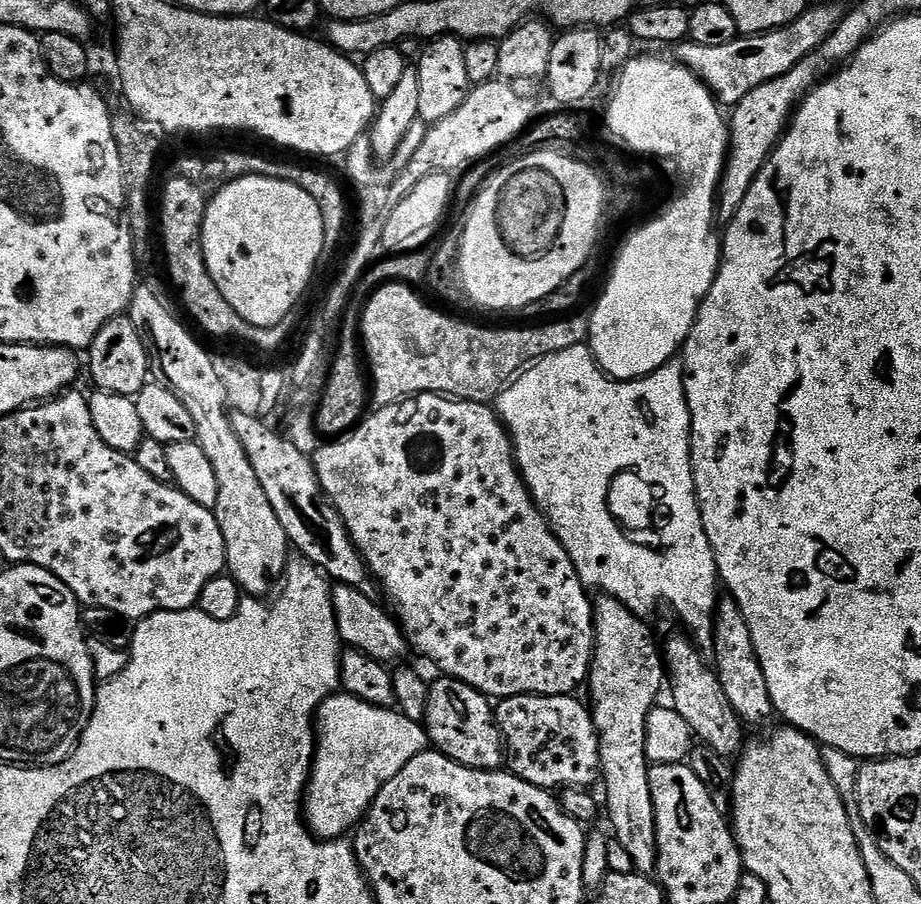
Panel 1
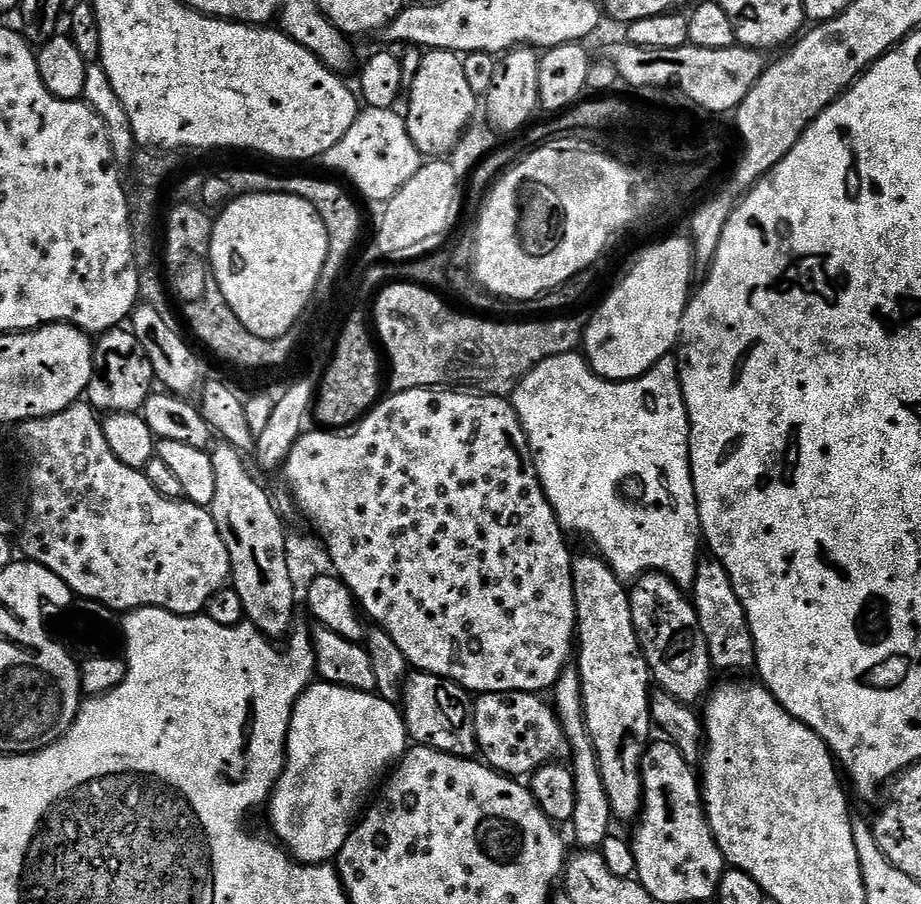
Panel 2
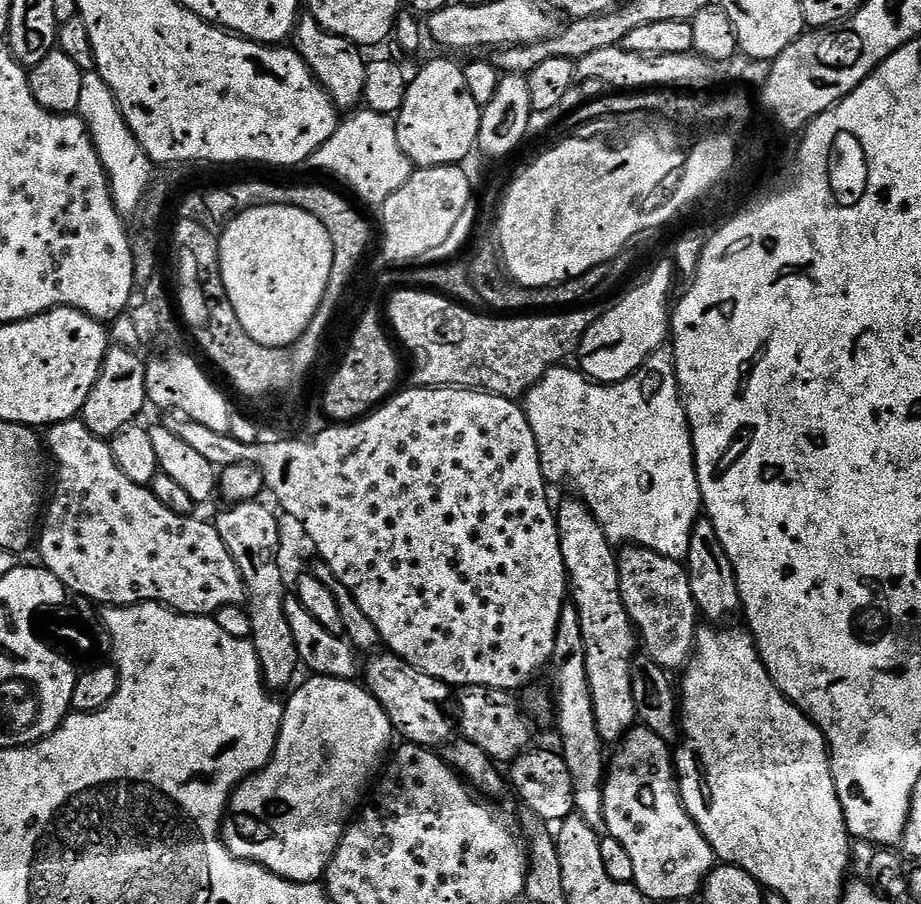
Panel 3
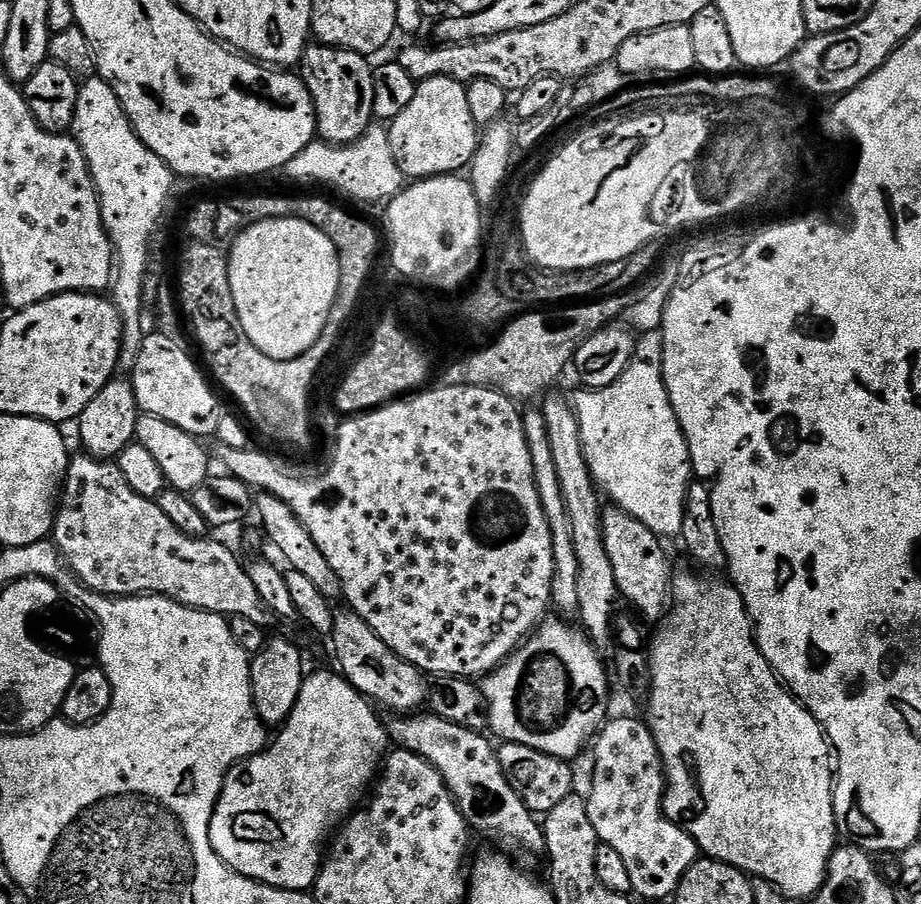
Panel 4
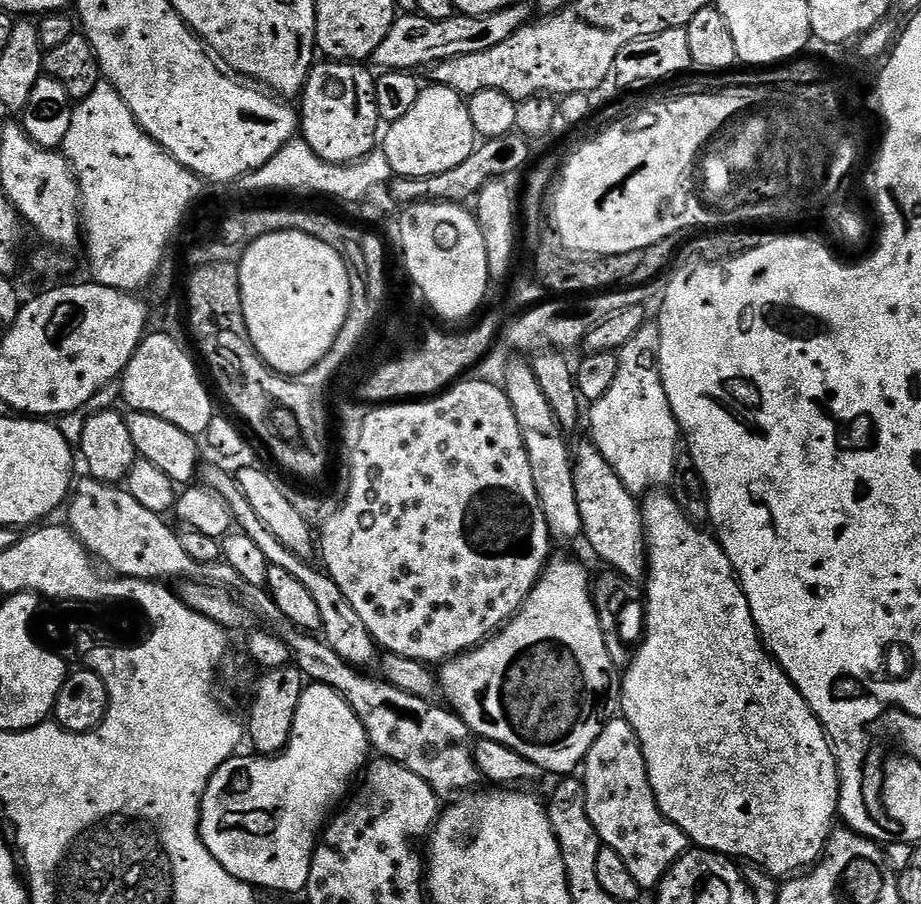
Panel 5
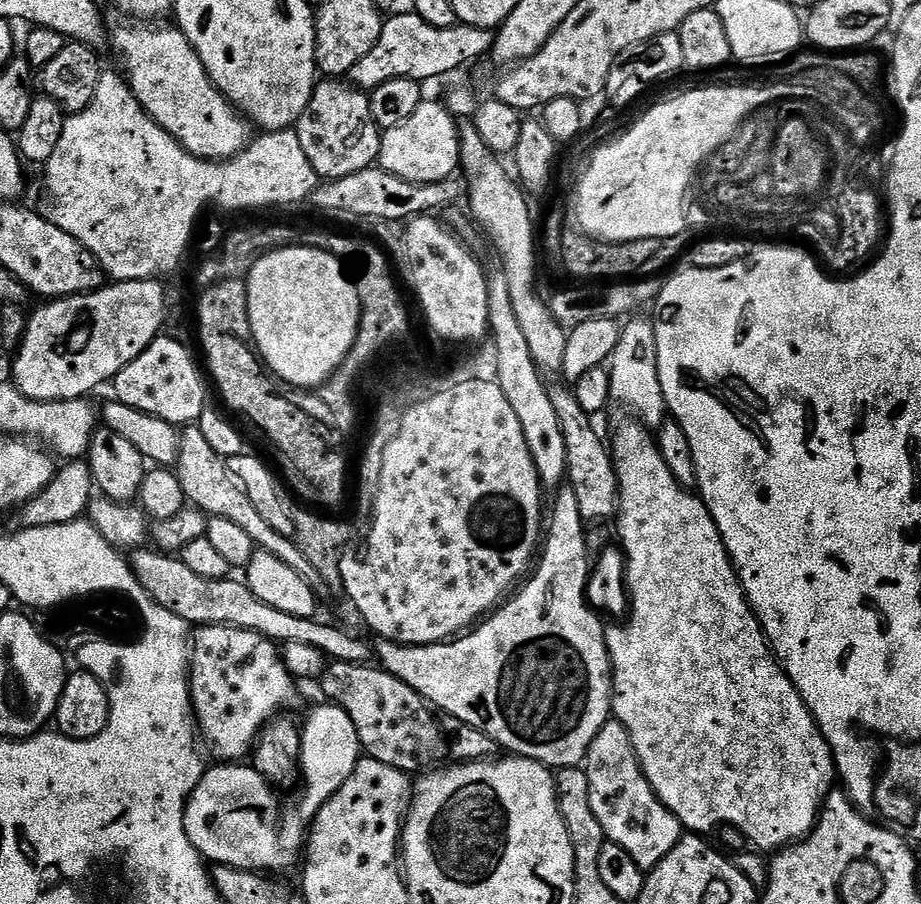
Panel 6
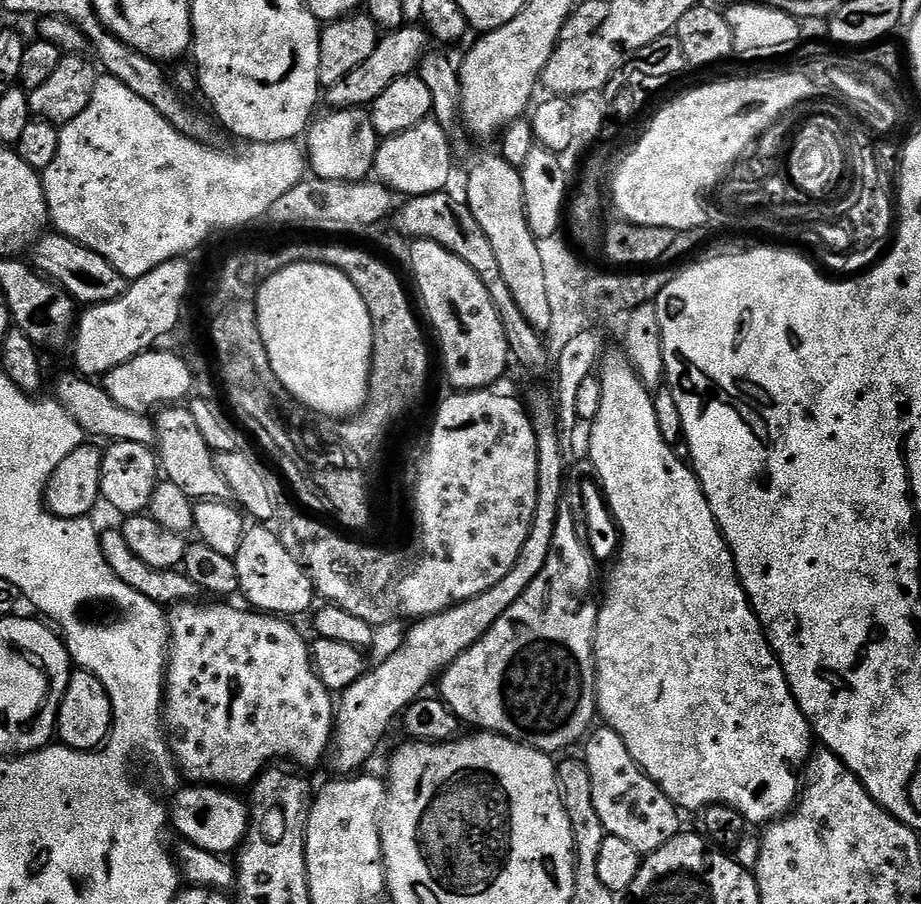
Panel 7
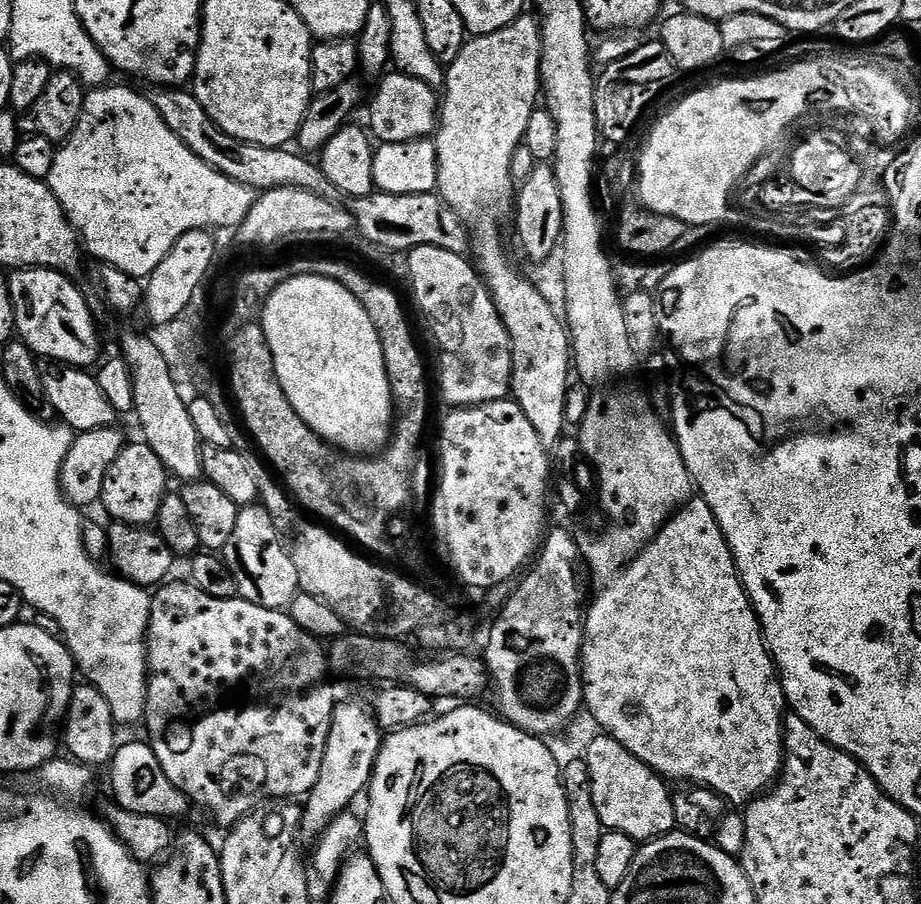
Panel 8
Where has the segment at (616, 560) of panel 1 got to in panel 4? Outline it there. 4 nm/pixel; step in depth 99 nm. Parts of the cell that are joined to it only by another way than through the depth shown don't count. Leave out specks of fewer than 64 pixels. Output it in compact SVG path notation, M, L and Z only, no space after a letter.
M663 331L643 333L636 340L632 361L626 366L624 373L605 388L580 390L574 396L574 407L582 430L582 450L586 454L586 462L597 489L607 499L609 496L612 499L609 501L615 507L638 518L642 526L650 526L654 535L661 538L679 537L686 494L694 473L692 461L688 458L688 443L674 414L674 406L670 402L664 381Z

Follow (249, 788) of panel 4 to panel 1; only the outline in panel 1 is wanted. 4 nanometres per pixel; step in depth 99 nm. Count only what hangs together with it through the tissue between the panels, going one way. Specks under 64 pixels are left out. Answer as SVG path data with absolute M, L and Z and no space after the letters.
M337 694L321 702L316 710L314 721L316 729L316 756L312 760L312 774L308 778L308 787L304 793L302 816L309 832L322 840L339 840L347 837L368 815L368 808L374 798L414 758L429 747L430 741L423 723L402 715L396 708L376 708L362 702L356 696Z

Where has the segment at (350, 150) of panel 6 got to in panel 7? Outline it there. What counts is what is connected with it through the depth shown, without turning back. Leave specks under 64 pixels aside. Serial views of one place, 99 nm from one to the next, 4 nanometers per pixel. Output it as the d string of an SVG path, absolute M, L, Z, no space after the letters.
M337 108L325 111L325 116L317 115L308 126L306 133L306 164L311 175L318 180L330 182L358 182L367 180L373 175L376 167L376 151L380 140L372 125L372 114L368 108Z

